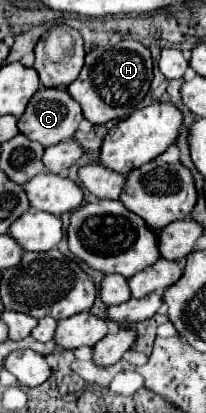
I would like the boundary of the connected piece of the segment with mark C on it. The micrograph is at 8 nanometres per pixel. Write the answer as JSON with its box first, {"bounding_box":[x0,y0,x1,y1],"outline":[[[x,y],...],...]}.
{"bounding_box":[17,86,83,146],"outline":[[[41,86],[33,98],[29,100],[25,112],[21,114],[19,122],[17,122],[17,128],[21,134],[25,134],[29,140],[49,140],[49,142],[39,142],[43,146],[53,146],[53,144],[59,144],[61,140],[69,140],[73,138],[79,122],[81,122],[83,114],[81,114],[81,108],[79,104],[63,90],[63,88],[45,88]]]}

